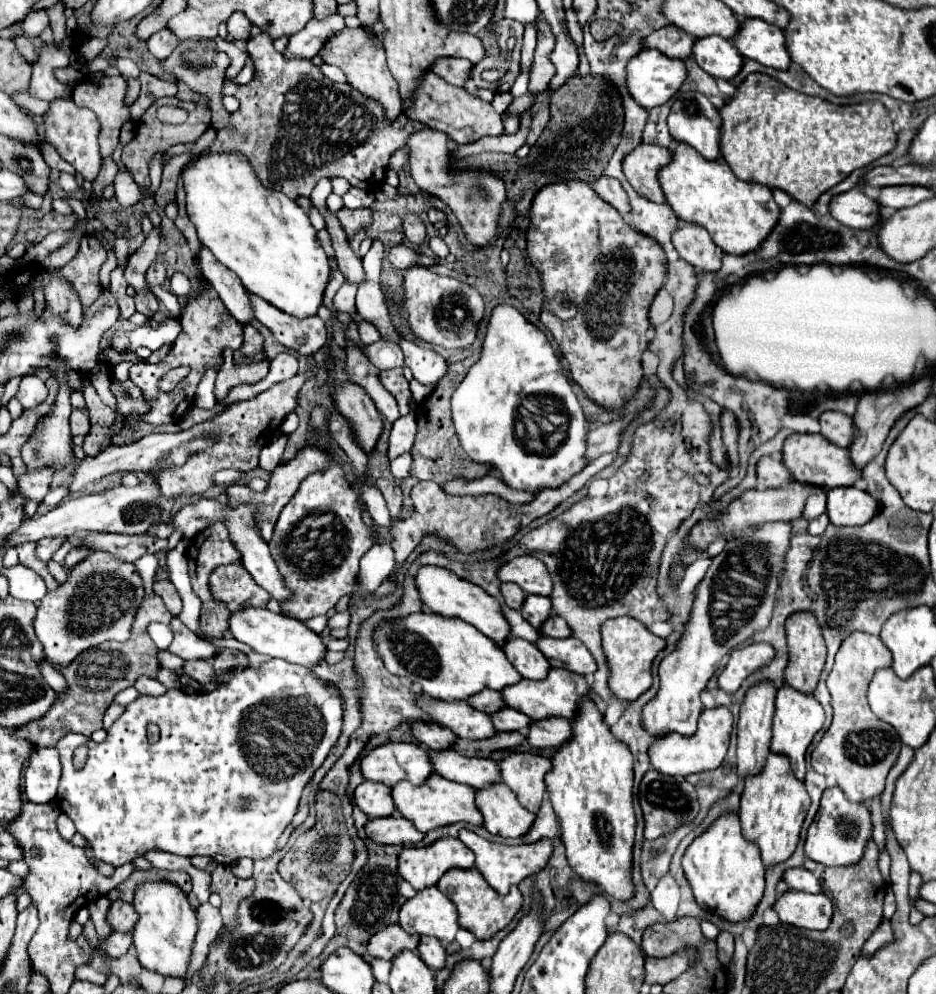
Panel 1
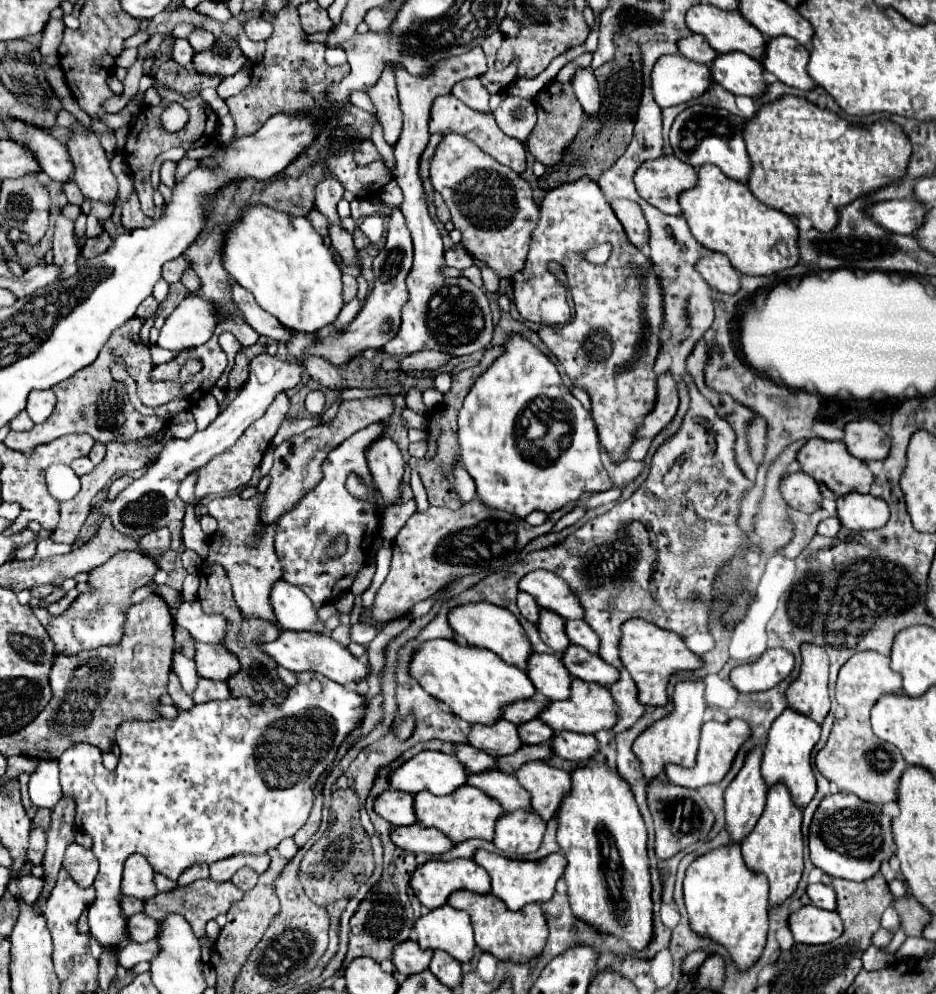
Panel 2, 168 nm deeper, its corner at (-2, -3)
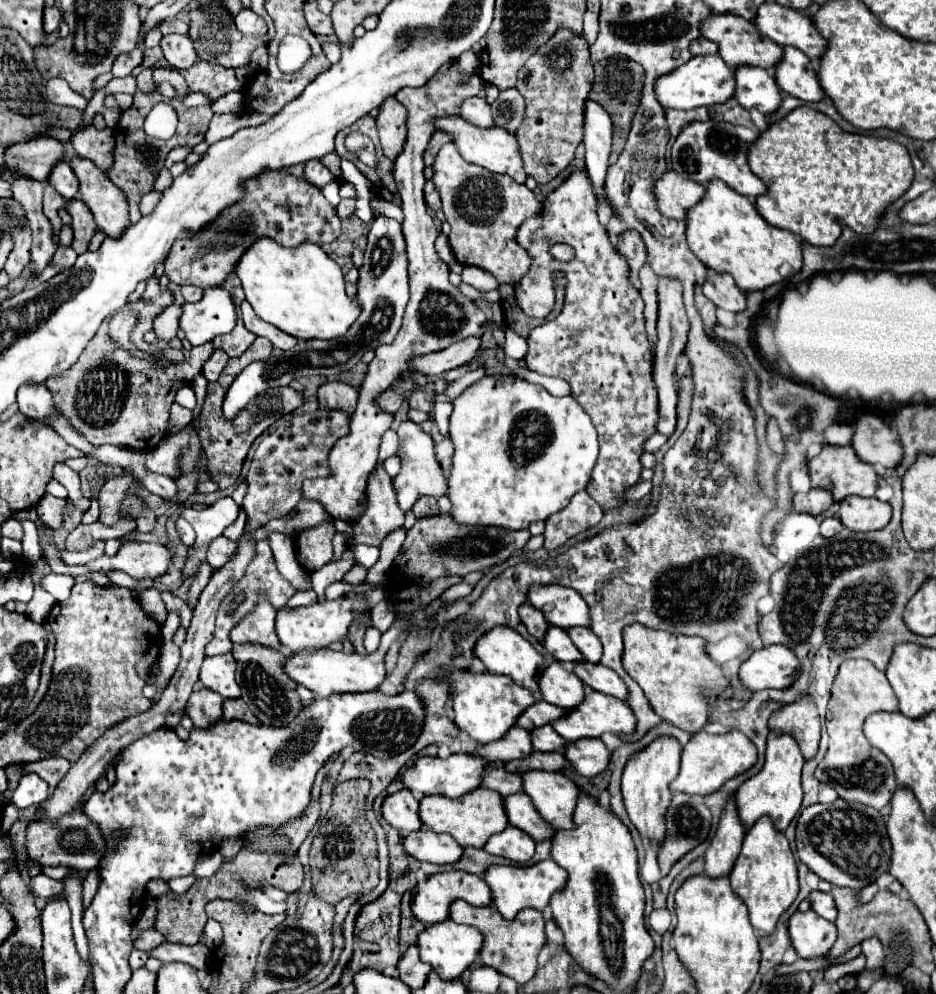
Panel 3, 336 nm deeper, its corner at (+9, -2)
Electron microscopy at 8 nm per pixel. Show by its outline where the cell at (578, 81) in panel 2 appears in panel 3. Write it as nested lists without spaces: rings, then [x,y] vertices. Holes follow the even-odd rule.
[[[587,99],[585,101],[585,123],[583,123],[583,145],[585,145],[585,169],[599,193],[601,195],[601,185],[605,181],[607,173],[607,159],[611,153],[611,117],[609,113],[595,101]]]

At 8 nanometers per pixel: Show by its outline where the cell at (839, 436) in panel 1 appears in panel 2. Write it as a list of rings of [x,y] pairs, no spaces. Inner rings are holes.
[[[856,420],[846,424],[844,428],[844,444],[850,454],[868,462],[868,460],[884,460],[888,456],[892,440],[888,438],[884,428],[874,420]]]

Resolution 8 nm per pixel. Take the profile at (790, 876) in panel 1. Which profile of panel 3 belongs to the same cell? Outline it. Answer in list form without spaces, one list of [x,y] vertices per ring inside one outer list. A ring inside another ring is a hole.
[[[813,891],[809,895],[809,903],[811,903],[811,909],[815,913],[819,913],[821,917],[829,919],[829,921],[835,921],[837,917],[837,907],[835,907],[835,901],[829,893],[823,893],[823,891]]]

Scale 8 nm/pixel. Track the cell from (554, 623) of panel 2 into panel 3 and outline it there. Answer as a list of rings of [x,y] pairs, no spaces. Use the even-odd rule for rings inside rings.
[[[549,625],[545,631],[543,645],[547,653],[551,653],[557,661],[581,661],[581,653],[577,653],[577,647],[573,647],[567,631],[563,631],[561,627]]]

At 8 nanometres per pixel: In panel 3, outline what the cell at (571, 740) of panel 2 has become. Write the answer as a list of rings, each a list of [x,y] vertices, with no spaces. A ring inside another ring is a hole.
[[[579,739],[567,743],[563,755],[573,765],[573,769],[585,777],[601,773],[611,761],[611,751],[601,743],[601,739]]]

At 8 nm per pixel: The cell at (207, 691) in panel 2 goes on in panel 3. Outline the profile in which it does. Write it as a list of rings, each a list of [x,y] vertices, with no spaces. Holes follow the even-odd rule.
[[[205,687],[195,689],[187,701],[185,713],[191,717],[195,725],[207,725],[209,721],[217,721],[221,717],[221,695],[215,691],[209,691]]]

